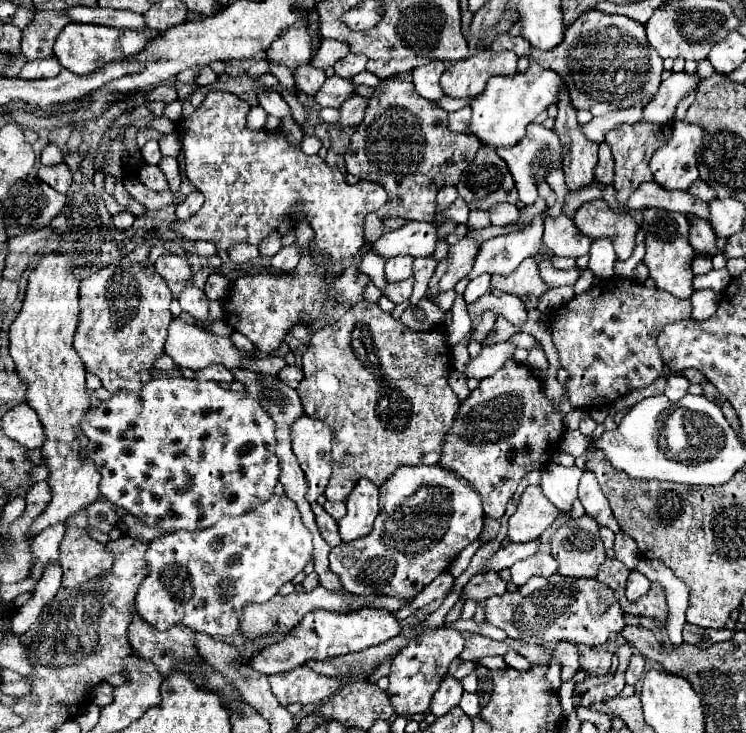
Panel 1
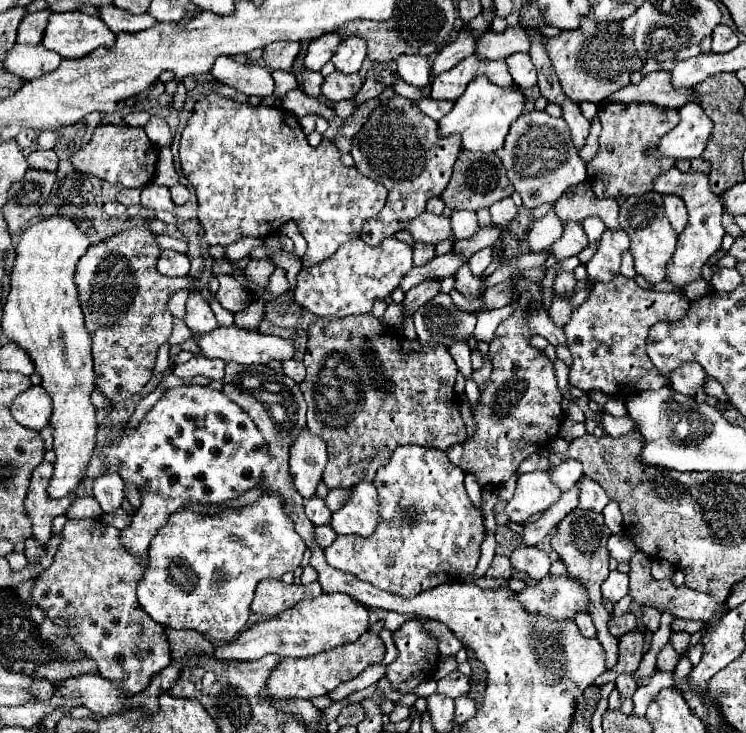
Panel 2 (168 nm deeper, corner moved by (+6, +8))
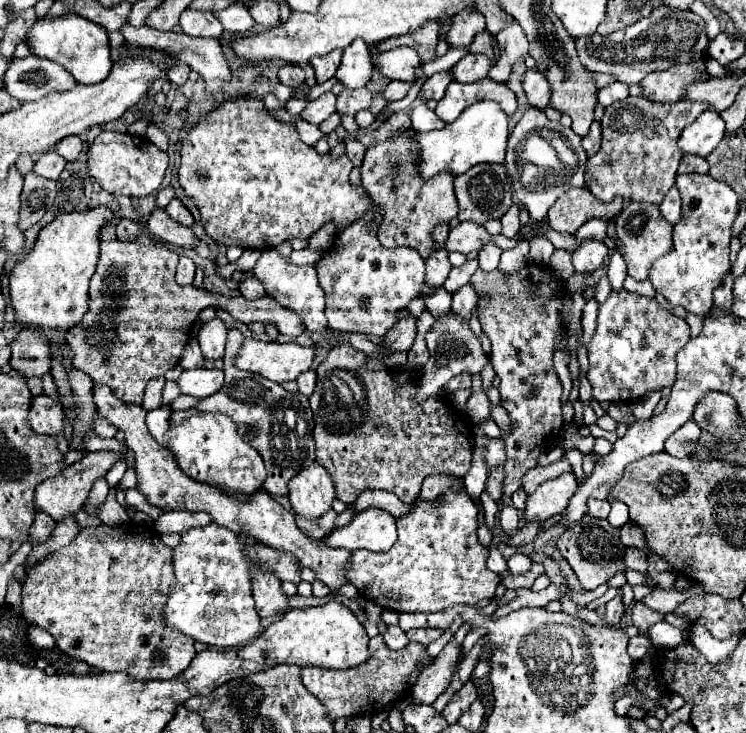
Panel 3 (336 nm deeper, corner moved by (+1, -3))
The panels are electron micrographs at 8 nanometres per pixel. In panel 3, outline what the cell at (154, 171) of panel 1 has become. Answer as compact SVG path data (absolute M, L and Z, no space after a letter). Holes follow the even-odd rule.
M163 207L153 209L153 213L147 221L147 227L155 237L161 237L161 239L165 239L177 247L193 247L197 241L191 227L179 225L175 219L171 219L167 215L167 211Z

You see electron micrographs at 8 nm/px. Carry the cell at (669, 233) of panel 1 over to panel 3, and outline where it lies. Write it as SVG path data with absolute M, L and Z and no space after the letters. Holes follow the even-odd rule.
M629 203L621 211L621 215L617 215L615 223L617 223L617 245L625 255L629 275L635 281L647 281L653 261L659 259L661 255L667 255L673 247L673 227L665 223L665 219L661 217L659 205L651 203Z

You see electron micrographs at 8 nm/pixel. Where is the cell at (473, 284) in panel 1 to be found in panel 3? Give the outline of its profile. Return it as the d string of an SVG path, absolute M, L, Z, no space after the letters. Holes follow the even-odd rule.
M485 245L479 251L479 269L481 271L495 271L499 265L499 257L501 257L501 249L495 245Z

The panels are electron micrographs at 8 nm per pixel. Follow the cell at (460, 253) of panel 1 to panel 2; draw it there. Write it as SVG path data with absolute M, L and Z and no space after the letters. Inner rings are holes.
M424 280L422 284L410 288L406 292L404 302L402 302L404 316L412 316L416 312L416 308L420 308L428 300L432 300L432 296L436 296L438 292L440 292L440 282L438 280Z

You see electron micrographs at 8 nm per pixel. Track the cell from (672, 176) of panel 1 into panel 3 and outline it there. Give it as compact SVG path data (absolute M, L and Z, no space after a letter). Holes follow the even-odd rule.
M705 111L689 127L683 129L681 137L677 139L677 147L681 147L685 155L707 157L709 153L715 151L723 135L725 135L723 119L713 111Z

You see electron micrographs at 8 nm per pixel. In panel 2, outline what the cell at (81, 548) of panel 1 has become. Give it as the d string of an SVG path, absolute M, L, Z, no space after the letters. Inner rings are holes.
M68 520L62 530L62 544L54 556L54 564L34 578L30 590L32 602L46 612L54 622L64 622L68 636L98 664L98 672L106 680L114 680L126 690L126 694L142 692L152 676L172 662L168 636L164 636L164 626L148 620L148 614L140 608L136 588L144 578L148 560L136 560L120 540L120 530L114 526L100 524L100 520Z

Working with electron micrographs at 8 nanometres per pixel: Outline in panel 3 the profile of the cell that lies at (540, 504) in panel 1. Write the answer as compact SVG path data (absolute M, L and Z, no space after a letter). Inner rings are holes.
M565 473L557 479L541 483L535 493L527 497L527 505L523 511L525 521L547 521L553 515L561 513L573 493L577 491L577 481L573 473Z

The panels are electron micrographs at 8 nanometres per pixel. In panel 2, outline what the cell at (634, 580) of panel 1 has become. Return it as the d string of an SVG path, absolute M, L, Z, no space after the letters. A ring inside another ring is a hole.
M612 570L610 576L602 584L602 596L616 604L626 594L628 594L628 576L618 572L618 570Z

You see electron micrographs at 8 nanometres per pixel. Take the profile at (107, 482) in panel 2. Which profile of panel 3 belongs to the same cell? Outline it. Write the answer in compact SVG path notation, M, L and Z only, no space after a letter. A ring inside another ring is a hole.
M127 453L127 473L123 475L123 479L119 481L119 485L117 485L117 489L131 489L131 487L135 487L135 483L137 483L137 476L135 472L135 466L134 466L134 453Z

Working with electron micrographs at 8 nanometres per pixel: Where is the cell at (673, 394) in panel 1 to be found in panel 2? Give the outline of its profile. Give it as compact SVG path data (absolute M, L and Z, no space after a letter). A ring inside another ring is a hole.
M690 362L680 366L678 370L672 372L670 376L670 386L684 394L684 396L696 396L698 390L704 390L704 382L706 382L706 372L700 368L700 364Z

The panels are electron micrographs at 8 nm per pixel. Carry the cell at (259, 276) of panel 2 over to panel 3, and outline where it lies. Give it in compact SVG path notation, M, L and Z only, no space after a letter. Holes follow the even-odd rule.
M247 277L245 281L241 281L241 283L239 283L239 291L241 291L241 295L243 295L245 299L249 299L249 301L267 295L263 283L261 283L257 277Z

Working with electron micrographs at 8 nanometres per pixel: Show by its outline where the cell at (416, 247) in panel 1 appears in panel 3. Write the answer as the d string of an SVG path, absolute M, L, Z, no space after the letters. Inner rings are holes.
M465 221L449 231L449 237L445 241L445 249L449 253L459 251L459 253L467 255L469 251L479 251L489 239L491 239L491 235L483 229L483 225Z

